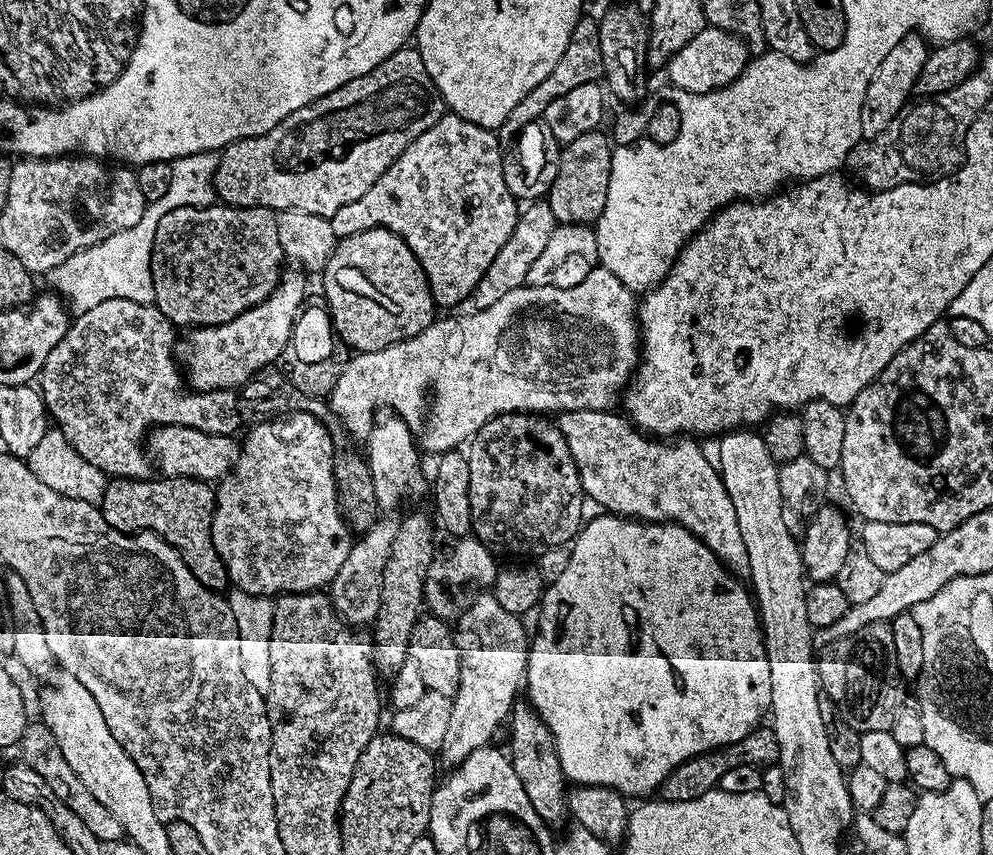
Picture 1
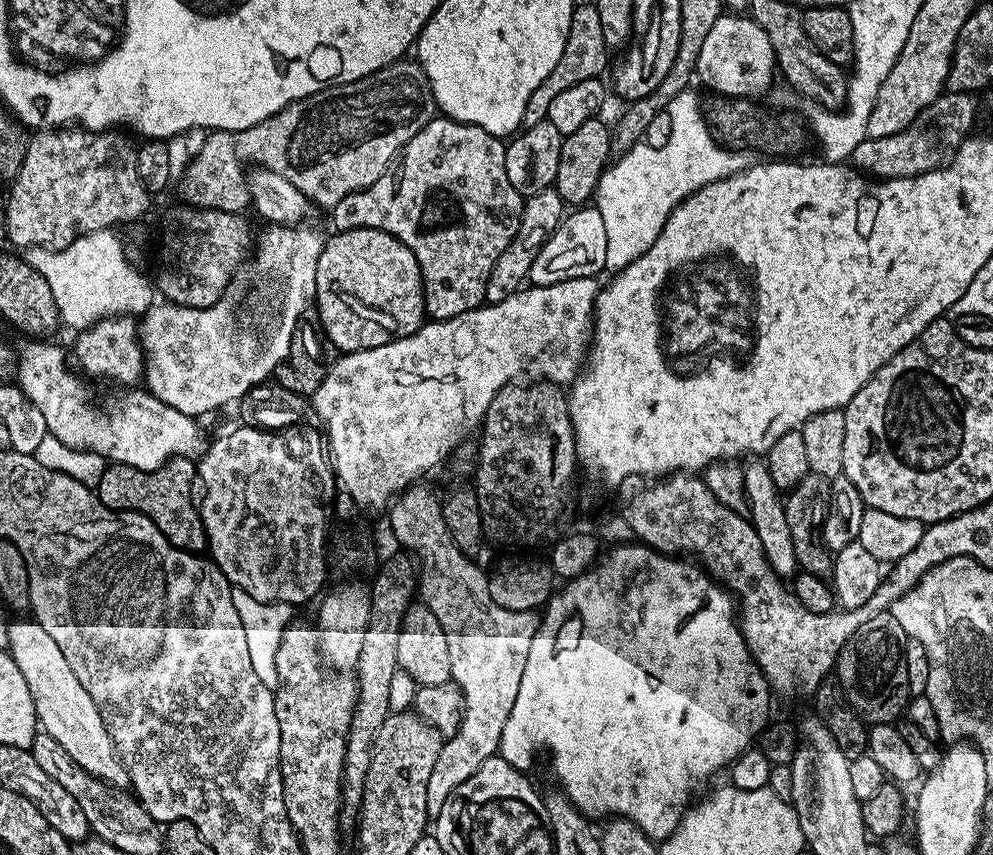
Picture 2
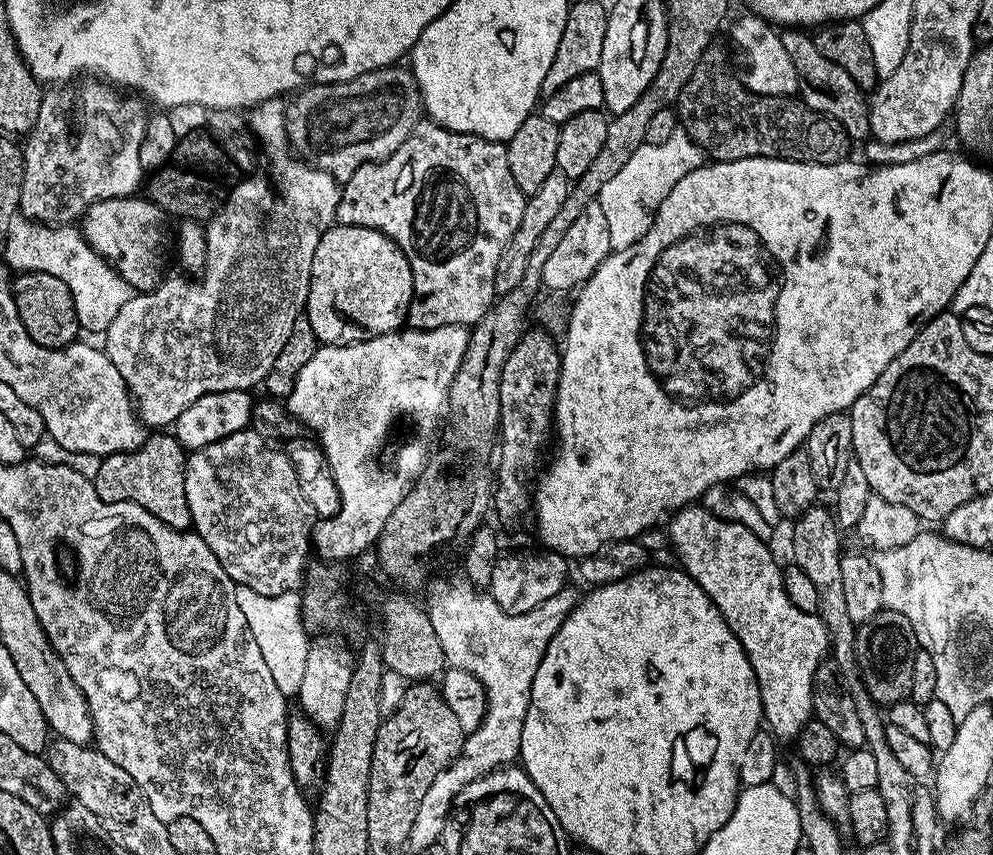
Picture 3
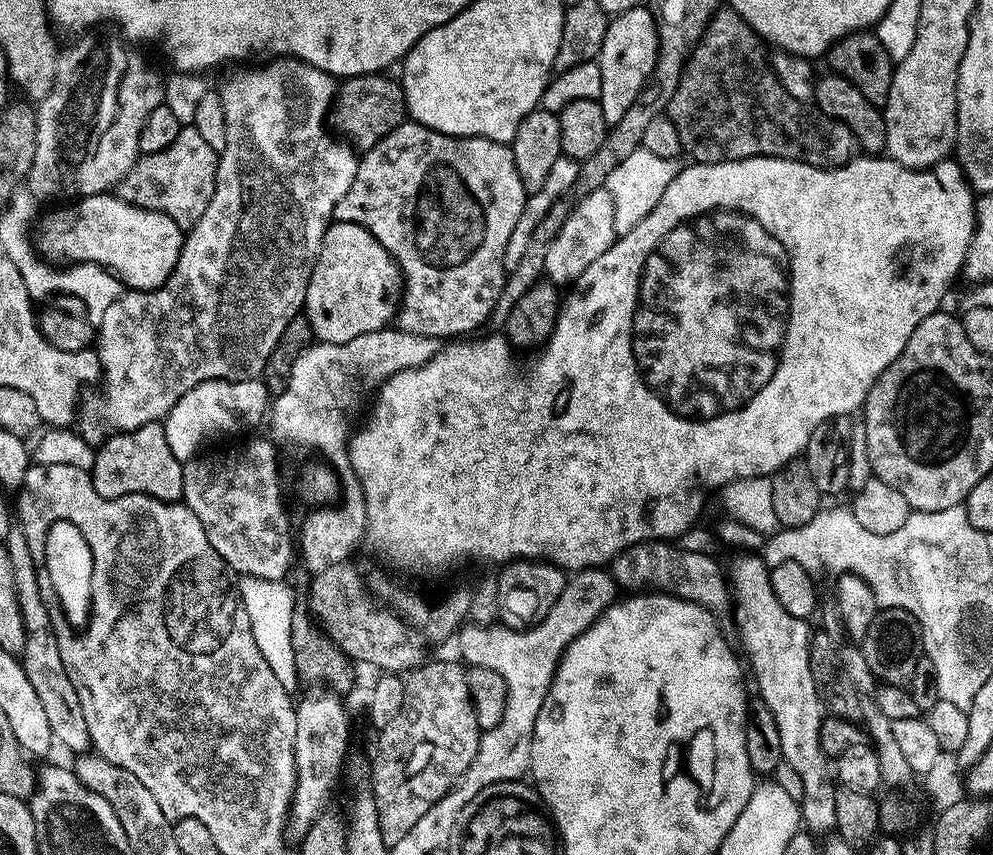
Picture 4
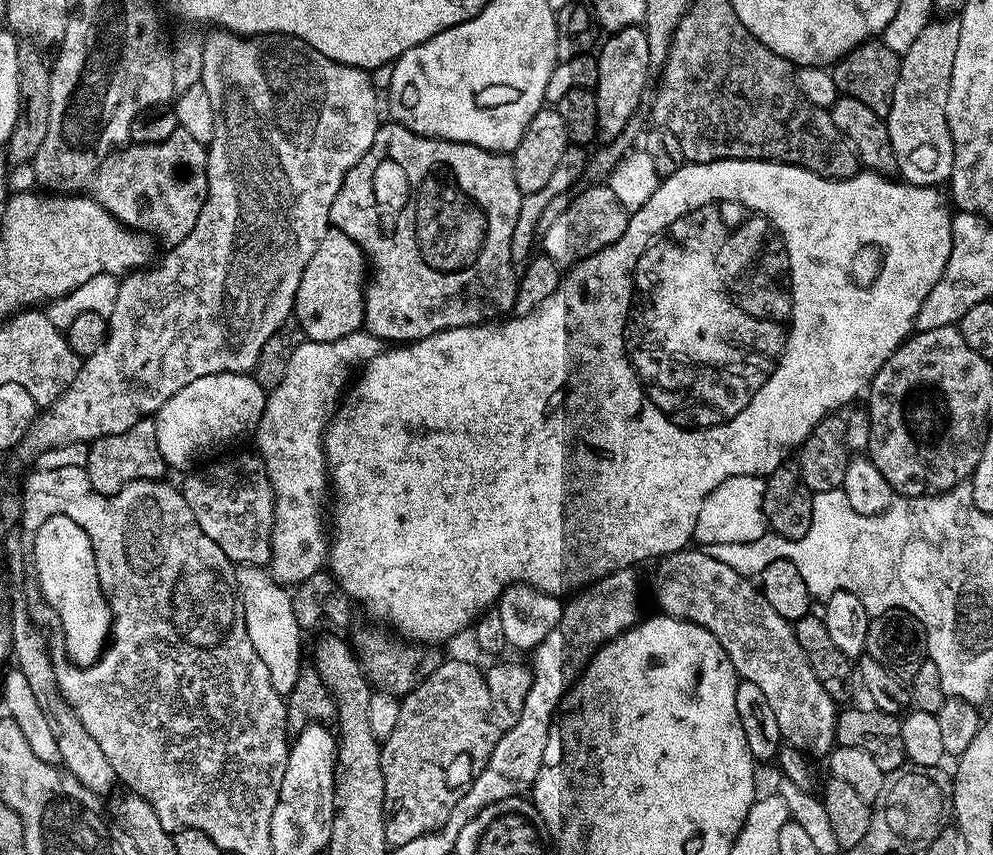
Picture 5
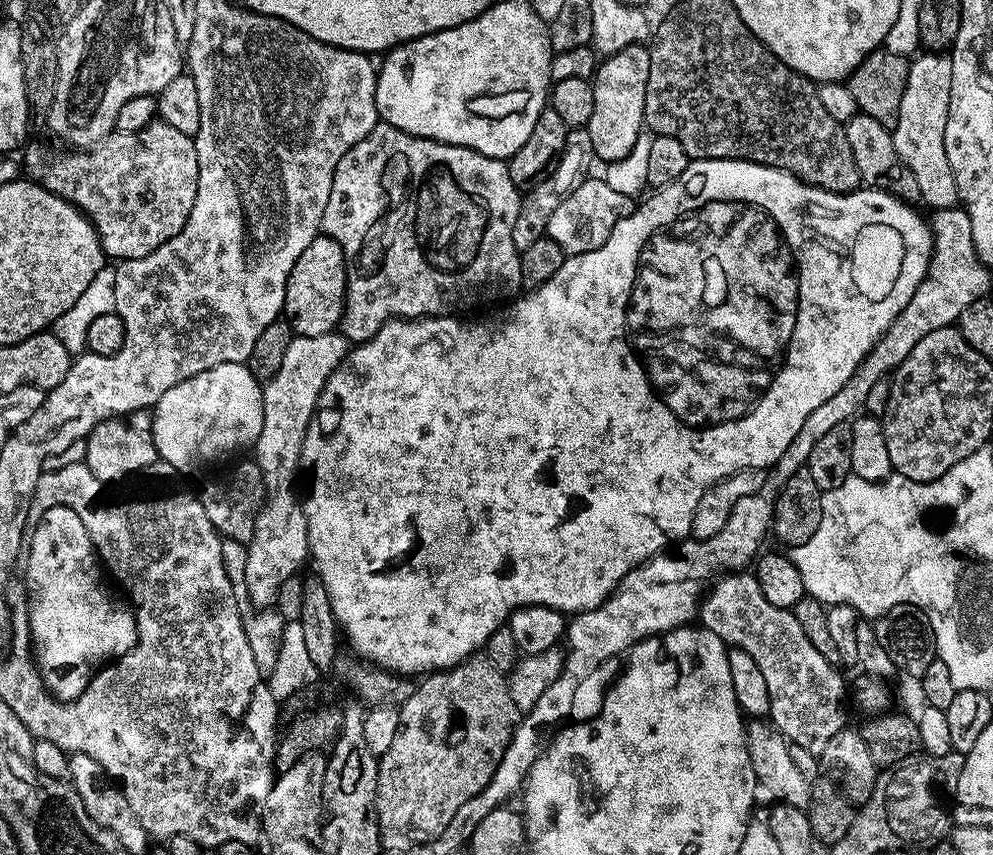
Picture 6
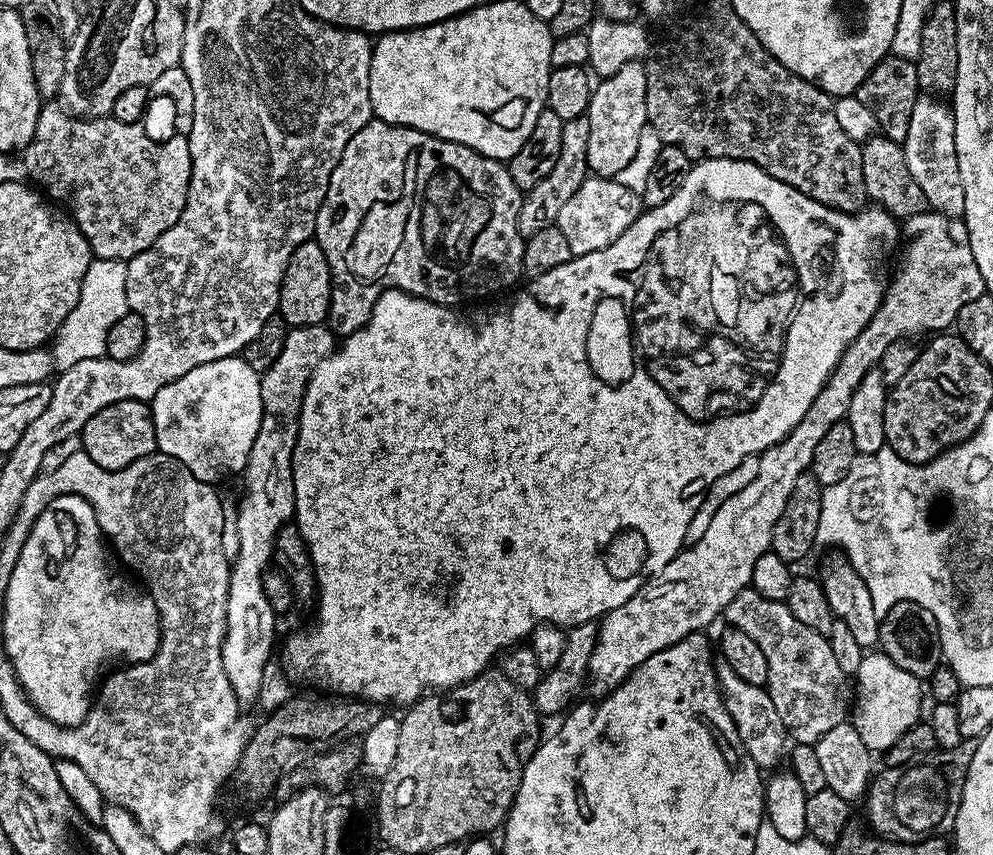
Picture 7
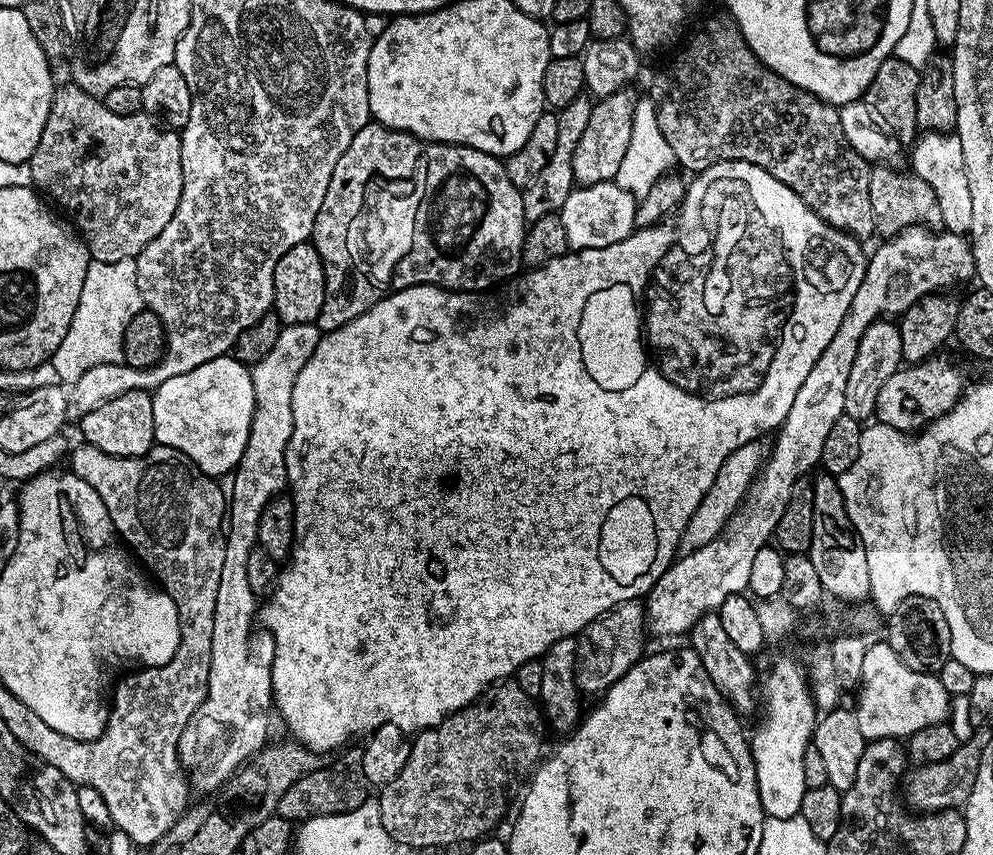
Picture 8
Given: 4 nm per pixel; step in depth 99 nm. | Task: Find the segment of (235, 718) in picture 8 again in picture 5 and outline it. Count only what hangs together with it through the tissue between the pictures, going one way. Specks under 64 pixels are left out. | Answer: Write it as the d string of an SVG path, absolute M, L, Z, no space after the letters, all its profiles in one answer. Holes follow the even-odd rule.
M363 330L346 334L346 338L338 338L338 342L305 339L298 350L294 350L294 358L290 358L290 370L286 370L286 378L282 378L282 382L278 382L278 386L267 393L264 413L254 433L254 441L256 440L259 456L265 462L273 488L270 576L279 585L300 584L328 564L330 536L326 531L326 512L324 516L324 488L326 492L330 484L330 472L326 467L324 454L324 431L332 423L352 371L354 376L357 370L363 369L381 351L381 340Z

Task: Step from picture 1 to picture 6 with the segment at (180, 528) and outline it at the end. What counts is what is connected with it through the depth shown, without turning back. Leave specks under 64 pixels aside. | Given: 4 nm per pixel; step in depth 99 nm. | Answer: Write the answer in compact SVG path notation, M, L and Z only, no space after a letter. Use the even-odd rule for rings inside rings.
M130 412L127 416L111 416L98 422L86 438L86 458L90 474L106 486L112 486L115 480L124 480L127 476L135 477L143 473L151 464L157 463L158 457L152 433L152 412Z

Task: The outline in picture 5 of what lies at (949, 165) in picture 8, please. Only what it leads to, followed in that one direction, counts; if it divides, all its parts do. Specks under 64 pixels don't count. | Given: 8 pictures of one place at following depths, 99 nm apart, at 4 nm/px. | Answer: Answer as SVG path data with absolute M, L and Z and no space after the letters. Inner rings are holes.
M933 19L926 30L918 34L914 46L902 53L898 86L894 86L894 102L886 119L890 142L894 142L896 167L907 183L935 188L951 181L954 142L946 122L946 98L950 94L950 78L954 70L954 54L958 54L959 33L959 19Z

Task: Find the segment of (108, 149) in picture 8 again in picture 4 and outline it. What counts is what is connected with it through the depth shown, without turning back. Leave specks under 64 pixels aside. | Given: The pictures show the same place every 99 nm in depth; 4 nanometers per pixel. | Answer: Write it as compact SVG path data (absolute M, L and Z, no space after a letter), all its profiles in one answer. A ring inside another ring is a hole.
M191 126L181 127L178 138L166 146L166 150L158 150L158 154L143 154L134 162L134 166L127 172L118 185L118 195L126 202L146 210L158 210L170 218L183 230L192 228L206 214L206 206L210 206L210 198L214 198L216 185L216 162L218 153L207 144L198 134L198 130Z

